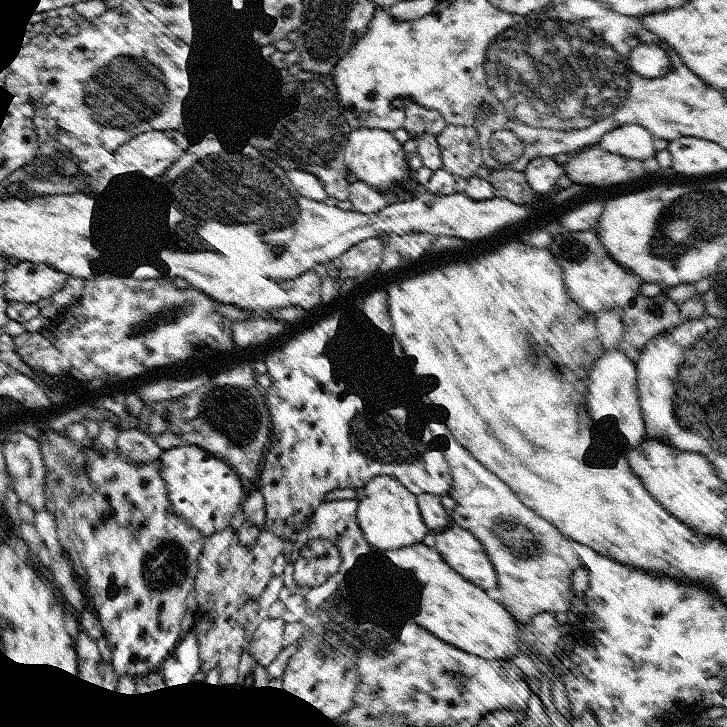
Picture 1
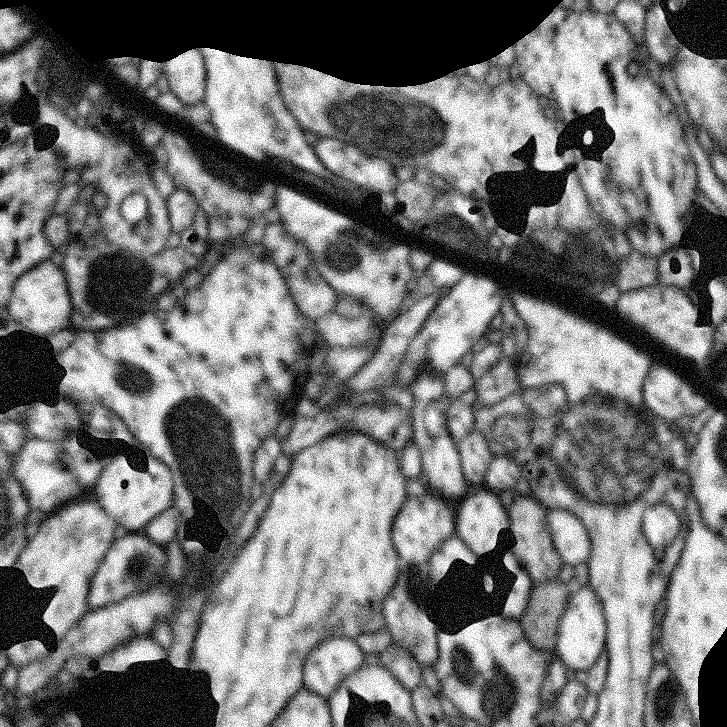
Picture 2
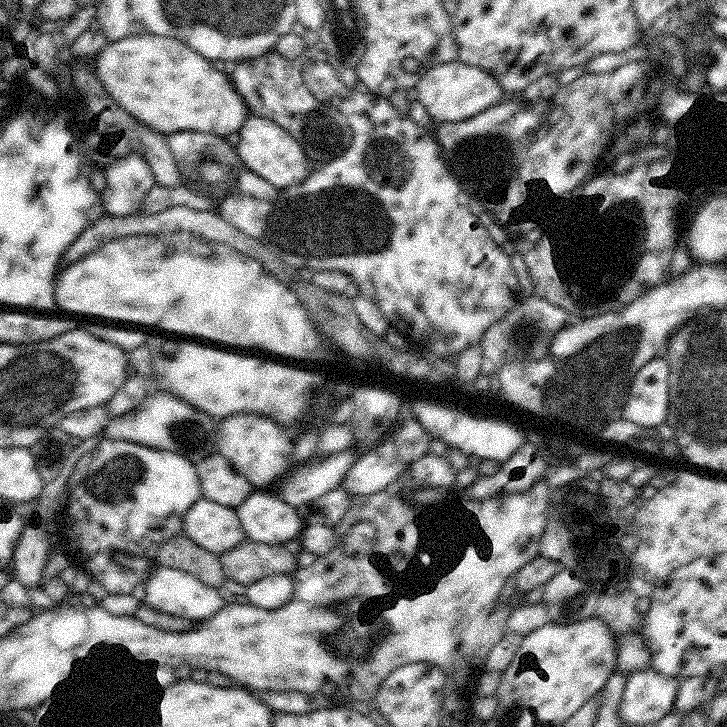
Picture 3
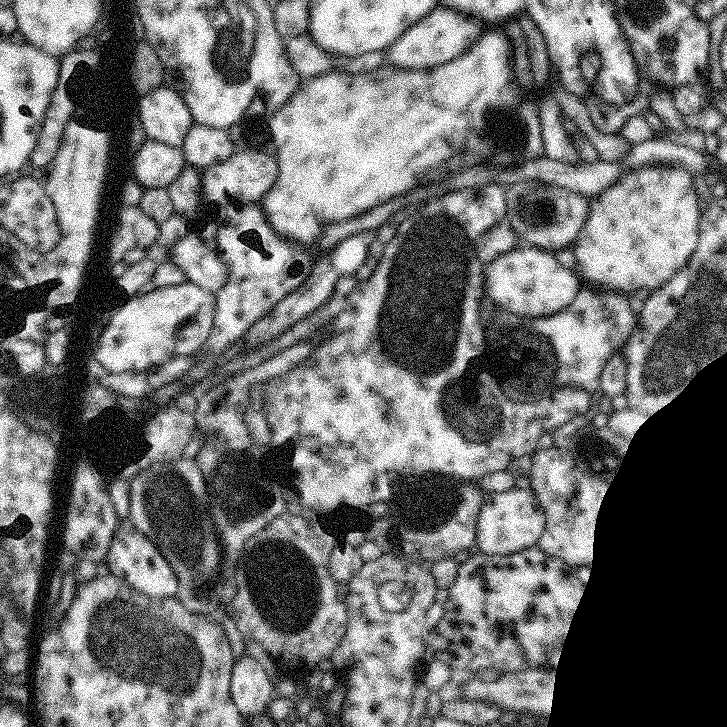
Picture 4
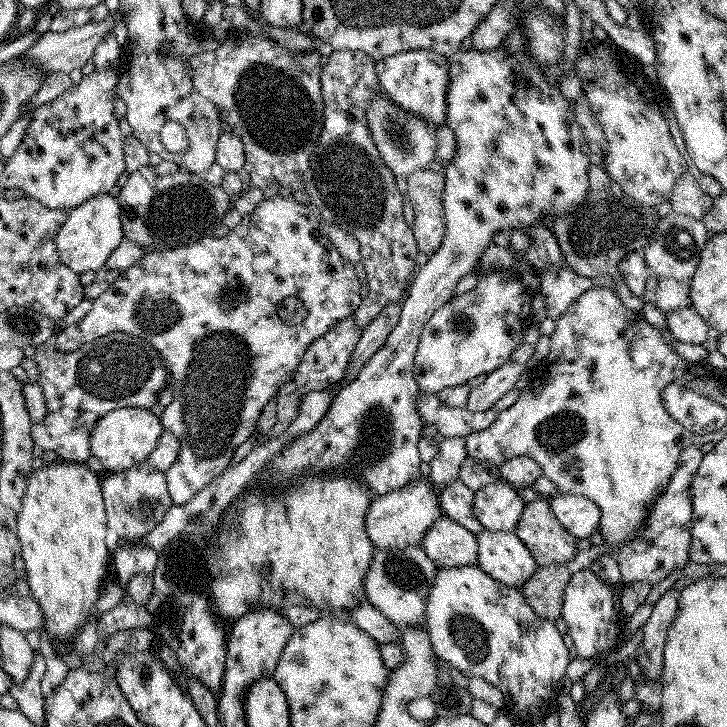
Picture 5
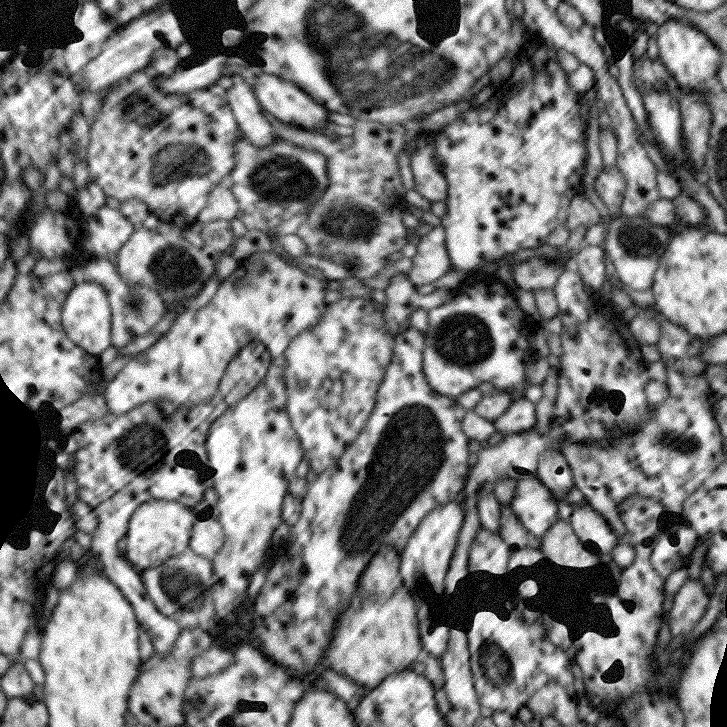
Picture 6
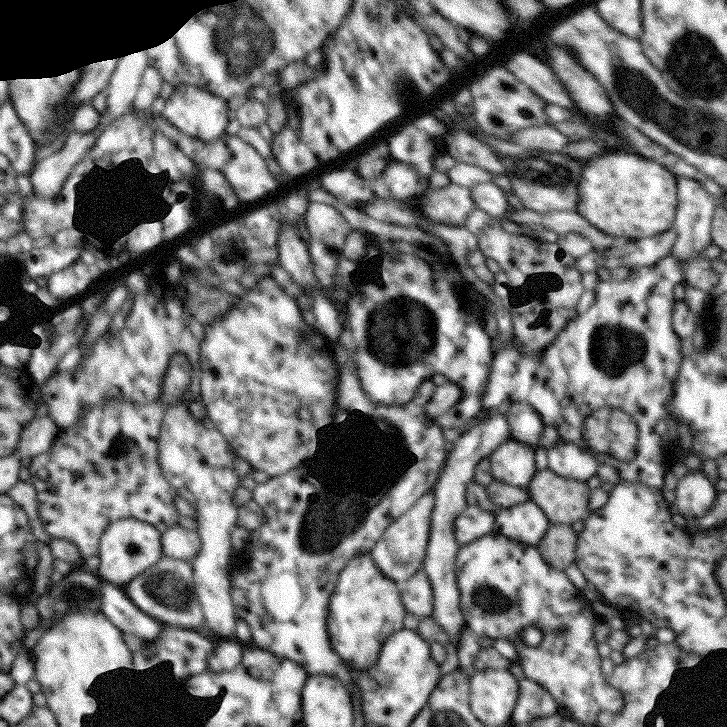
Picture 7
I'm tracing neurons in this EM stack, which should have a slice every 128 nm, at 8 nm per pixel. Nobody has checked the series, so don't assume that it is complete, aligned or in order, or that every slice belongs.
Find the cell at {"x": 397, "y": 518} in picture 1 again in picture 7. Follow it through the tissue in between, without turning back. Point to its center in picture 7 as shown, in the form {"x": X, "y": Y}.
{"x": 131, "y": 546}

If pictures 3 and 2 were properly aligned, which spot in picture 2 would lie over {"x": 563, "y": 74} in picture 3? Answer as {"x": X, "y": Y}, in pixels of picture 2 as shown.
{"x": 66, "y": 208}

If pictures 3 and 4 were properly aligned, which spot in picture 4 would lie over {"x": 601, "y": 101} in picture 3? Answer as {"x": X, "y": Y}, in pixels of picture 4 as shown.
{"x": 407, "y": 633}

